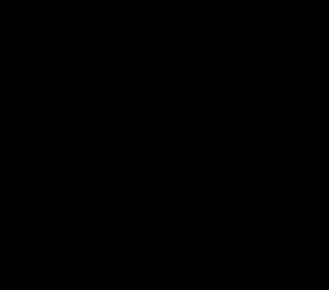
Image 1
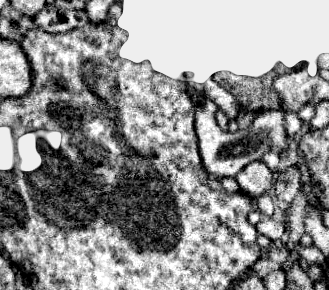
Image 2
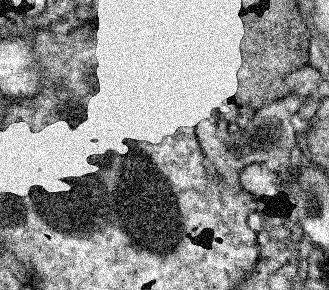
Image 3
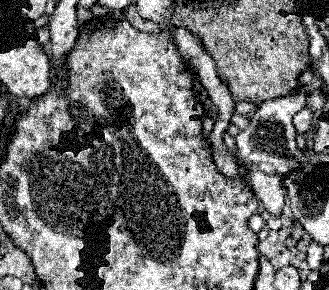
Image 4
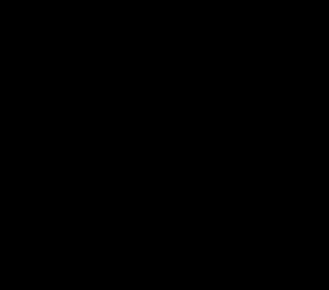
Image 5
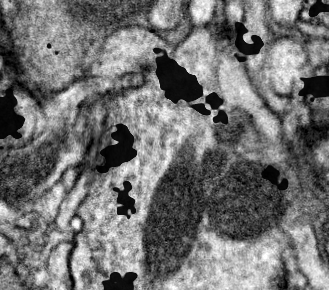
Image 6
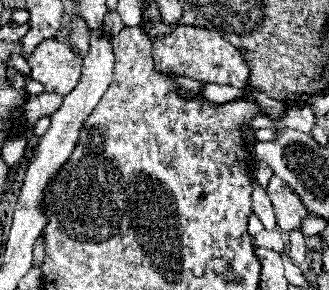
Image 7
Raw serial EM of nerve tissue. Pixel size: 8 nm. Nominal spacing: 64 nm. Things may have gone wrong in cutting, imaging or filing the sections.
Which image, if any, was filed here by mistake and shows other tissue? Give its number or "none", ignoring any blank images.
none

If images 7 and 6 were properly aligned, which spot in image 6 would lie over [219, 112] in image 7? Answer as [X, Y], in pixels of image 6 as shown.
[108, 99]

